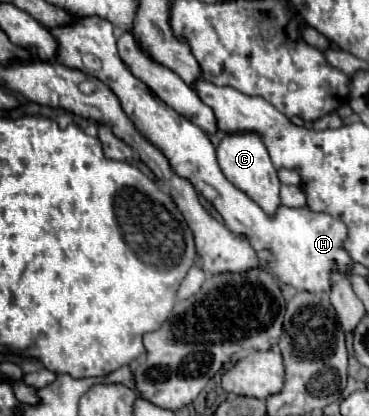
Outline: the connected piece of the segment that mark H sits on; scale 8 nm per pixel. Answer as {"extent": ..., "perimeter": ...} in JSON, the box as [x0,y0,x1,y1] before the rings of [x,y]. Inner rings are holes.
{"extent":[52,17,352,293],"perimeter":[[[82,17],[72,25],[52,29],[52,33],[60,43],[56,61],[64,63],[66,67],[80,69],[92,77],[98,77],[104,85],[108,85],[118,95],[122,109],[134,121],[136,129],[168,157],[170,165],[180,177],[186,177],[196,187],[196,191],[202,193],[216,207],[230,231],[250,237],[252,247],[272,267],[272,273],[282,283],[312,293],[328,291],[332,269],[348,273],[348,265],[352,263],[352,259],[344,249],[346,225],[326,213],[308,211],[308,207],[290,209],[282,205],[274,217],[268,217],[246,193],[236,189],[224,177],[224,173],[218,167],[216,149],[208,135],[198,125],[194,125],[192,121],[176,113],[172,107],[168,107],[160,97],[156,97],[150,91],[146,83],[132,75],[128,65],[118,55],[114,25],[110,21],[104,21],[100,17]],[[84,55],[98,57],[102,67],[98,71],[88,71],[82,63]]]}

